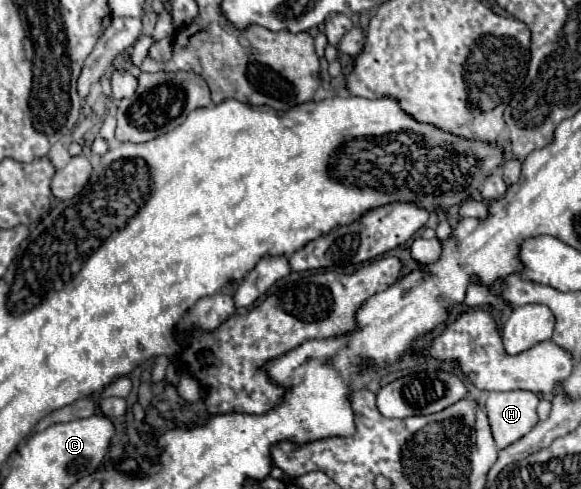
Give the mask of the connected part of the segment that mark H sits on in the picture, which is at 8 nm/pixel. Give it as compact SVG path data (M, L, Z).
M531 391L489 393L485 409L499 449L519 441L519 437L527 435L539 423L537 403L539 397Z

